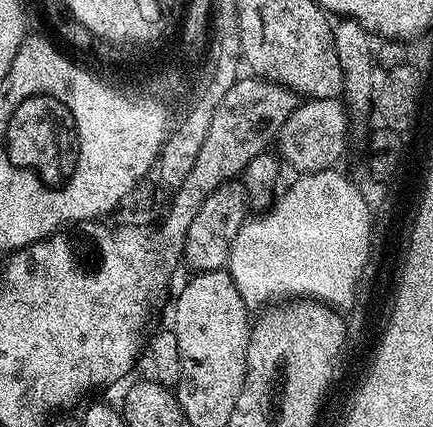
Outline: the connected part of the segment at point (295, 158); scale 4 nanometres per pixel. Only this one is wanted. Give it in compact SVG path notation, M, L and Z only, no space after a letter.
M304 99L299 107L289 114L285 126L277 137L278 155L296 168L296 173L320 172L323 168L338 165L347 146L348 109L342 99L313 100Z

